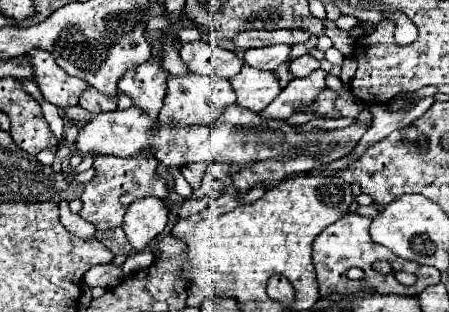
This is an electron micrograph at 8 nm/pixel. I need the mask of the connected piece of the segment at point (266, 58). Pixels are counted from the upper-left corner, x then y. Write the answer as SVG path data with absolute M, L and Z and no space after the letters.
M284 44L252 48L252 50L246 50L244 64L258 70L276 70L282 62L288 60L288 54L290 54L290 46L284 46Z

